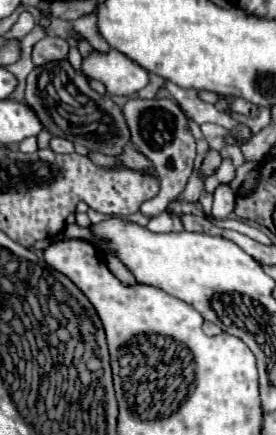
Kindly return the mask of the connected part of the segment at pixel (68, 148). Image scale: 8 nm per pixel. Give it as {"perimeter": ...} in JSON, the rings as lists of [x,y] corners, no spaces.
{"perimeter":[[[52,138],[50,148],[54,152],[58,152],[58,154],[72,154],[74,152],[74,144],[68,142],[68,140],[64,140],[64,138]]]}

